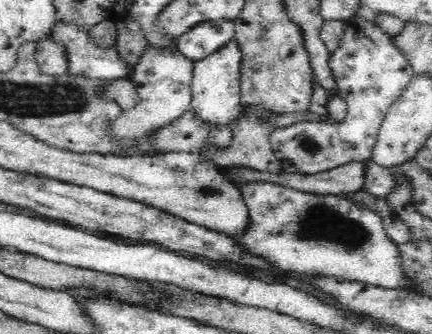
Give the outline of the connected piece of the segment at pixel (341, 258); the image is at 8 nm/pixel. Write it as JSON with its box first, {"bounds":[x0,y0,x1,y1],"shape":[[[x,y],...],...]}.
{"bounds":[231,180,408,288],"shape":[[[253,180],[239,184],[232,181],[231,183],[241,191],[243,201],[250,210],[253,228],[243,238],[235,239],[249,247],[248,250],[268,255],[276,266],[296,271],[298,274],[336,275],[339,279],[356,279],[357,282],[369,282],[373,286],[408,288],[398,264],[397,244],[389,240],[385,230],[382,229],[383,218],[371,209],[359,207],[337,195],[318,195],[283,186],[277,182]]]}

